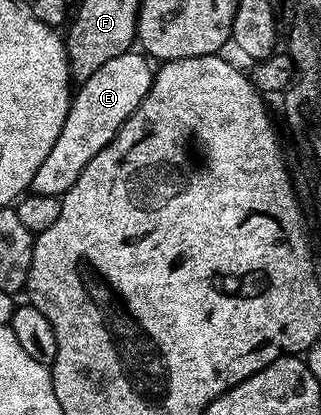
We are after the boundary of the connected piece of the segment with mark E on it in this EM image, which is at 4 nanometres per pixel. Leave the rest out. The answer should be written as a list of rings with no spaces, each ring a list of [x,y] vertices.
[[[129,51],[122,55],[114,55],[107,63],[102,63],[90,79],[79,82],[73,92],[72,103],[68,107],[66,123],[62,123],[62,131],[58,131],[58,139],[54,139],[54,147],[50,147],[50,155],[42,162],[42,167],[34,171],[31,192],[38,195],[60,197],[82,175],[82,167],[114,139],[122,123],[146,99],[152,86],[154,65],[143,52]]]

